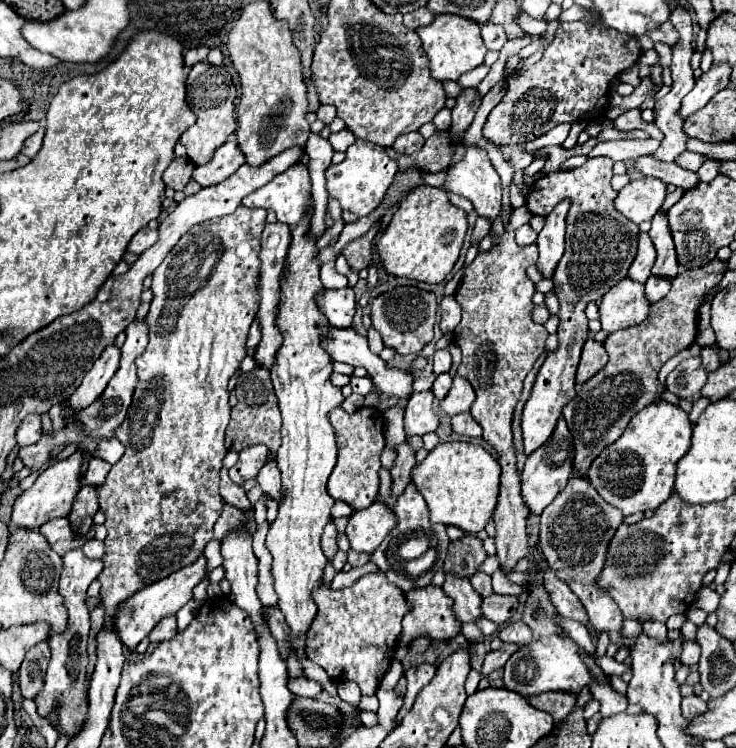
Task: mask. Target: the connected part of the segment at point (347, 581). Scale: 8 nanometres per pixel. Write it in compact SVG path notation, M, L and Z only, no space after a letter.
M369 562L361 567L352 568L348 572L340 571L334 576L331 582L331 588L337 590L352 586L362 575L376 572L377 570L378 567L372 562Z

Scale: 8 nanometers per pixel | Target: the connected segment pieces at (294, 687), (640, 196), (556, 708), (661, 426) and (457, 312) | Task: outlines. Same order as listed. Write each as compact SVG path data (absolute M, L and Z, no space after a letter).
M289 678L289 690L295 696L311 696L311 698L317 698L317 694L321 692L321 684L315 680L307 680L307 678L299 678L299 680Z
M641 178L619 190L615 208L635 224L651 220L665 200L665 182L657 178Z
M543 692L541 696L529 696L529 702L543 710L549 712L555 722L561 722L567 718L567 714L575 708L577 696L569 696L569 692Z
M663 400L653 402L637 412L625 432L593 460L587 478L611 506L623 512L623 516L655 510L673 492L675 466L677 460L687 454L691 436L693 424L685 410Z
M445 296L439 304L441 308L441 322L439 322L439 328L445 336L451 336L455 326L459 324L461 320L461 306L455 302L453 296Z

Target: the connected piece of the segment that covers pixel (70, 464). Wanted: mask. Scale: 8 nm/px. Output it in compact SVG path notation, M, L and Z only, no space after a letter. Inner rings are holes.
M75 452L65 460L57 460L53 466L49 466L45 472L39 474L35 484L21 492L13 504L13 514L11 522L19 528L39 528L41 524L59 518L59 516L69 516L73 500L79 492L79 472L81 472L81 454Z

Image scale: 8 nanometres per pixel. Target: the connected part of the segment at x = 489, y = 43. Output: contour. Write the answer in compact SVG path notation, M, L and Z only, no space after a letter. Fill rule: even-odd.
M483 24L481 36L483 36L483 42L485 42L487 50L501 50L503 44L507 42L505 30L499 28L499 26L495 26L495 24Z

